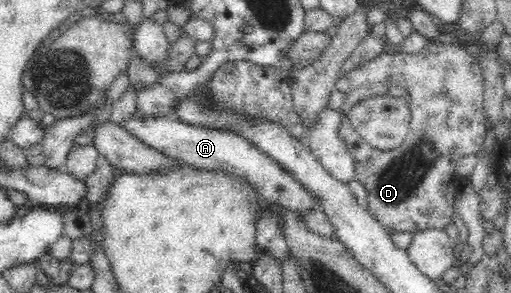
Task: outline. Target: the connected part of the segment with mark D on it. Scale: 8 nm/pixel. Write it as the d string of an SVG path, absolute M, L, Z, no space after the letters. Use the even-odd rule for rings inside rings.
M437 41L435 43L427 42L422 48L422 51L418 52L418 54L411 54L406 52L389 54L386 53L386 51L383 51L382 53L378 54L378 56L376 56L374 60L367 60L364 61L362 64L357 65L350 72L346 73L345 76L349 80L349 92L346 94L345 101L339 108L341 114L340 137L342 137L342 140L345 142L348 154L350 154L350 156L352 156L352 158L354 159L354 166L356 169L355 178L359 180L368 191L367 206L371 208L371 214L375 216L378 222L387 231L391 229L413 234L415 232L423 231L426 229L445 229L448 224L453 222L453 216L456 215L456 213L454 213L455 209L453 208L452 204L455 203L455 197L457 196L457 193L459 192L459 189L461 187L461 178L459 178L457 172L455 171L457 160L461 156L478 154L478 152L480 152L480 149L483 147L484 138L486 137L487 116L484 108L485 84L483 77L483 68L480 66L479 57L476 53L476 50L465 47L462 44L444 44L440 41ZM390 88L397 88L399 92L401 92L401 90L408 90L405 98L411 98L410 104L408 104L411 114L409 132L408 135L405 137L404 142L398 148L392 150L374 149L368 143L364 142L364 140L360 139L357 133L352 129L351 122L349 121L349 112L350 110L352 110L352 107L356 103L360 103L365 101L366 99L377 97L380 95L389 96Z

